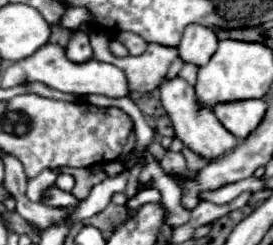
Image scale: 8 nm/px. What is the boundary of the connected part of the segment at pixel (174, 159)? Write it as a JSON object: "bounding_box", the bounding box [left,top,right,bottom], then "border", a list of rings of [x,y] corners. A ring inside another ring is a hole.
{"bounding_box":[159,150,187,174],"border":[[[171,150],[165,152],[165,156],[163,156],[163,160],[161,160],[159,164],[161,164],[169,174],[181,174],[181,172],[185,172],[185,168],[187,168],[185,156],[183,156],[181,152],[171,152]]]}

